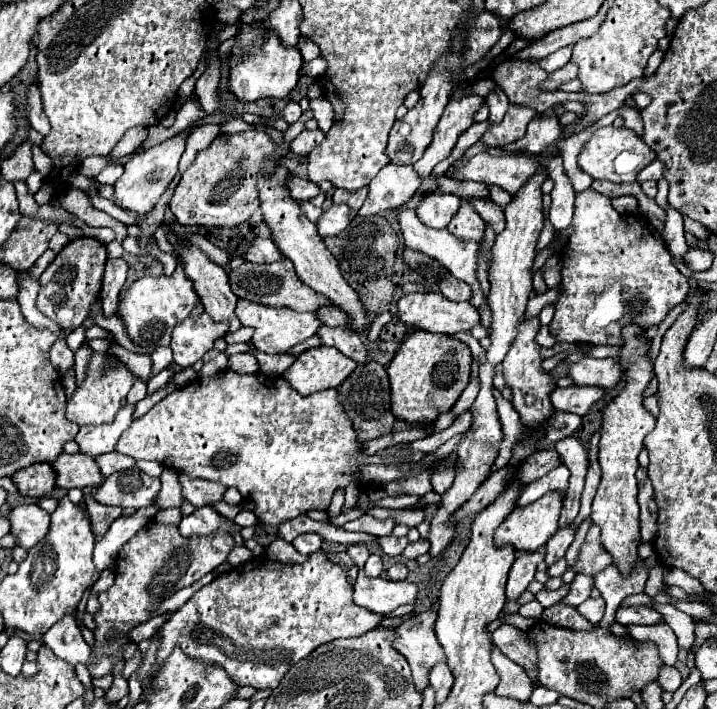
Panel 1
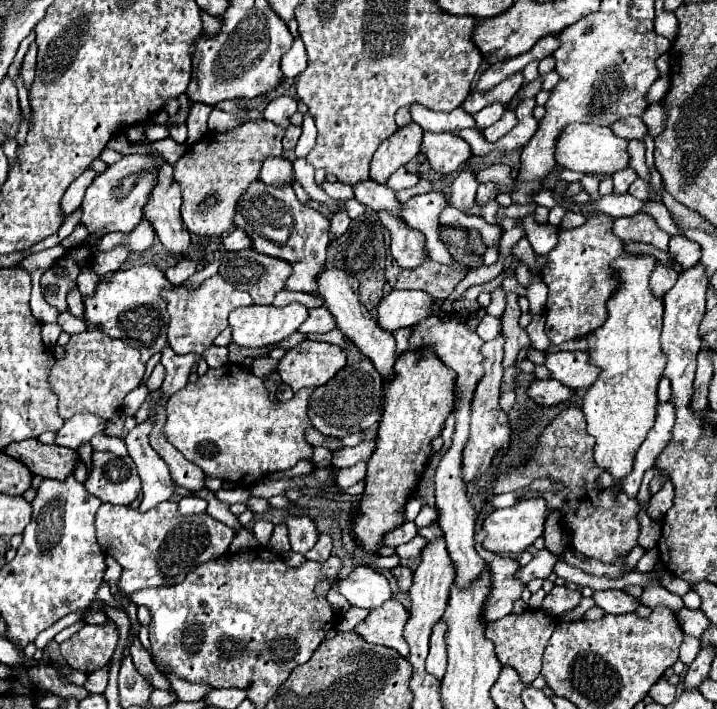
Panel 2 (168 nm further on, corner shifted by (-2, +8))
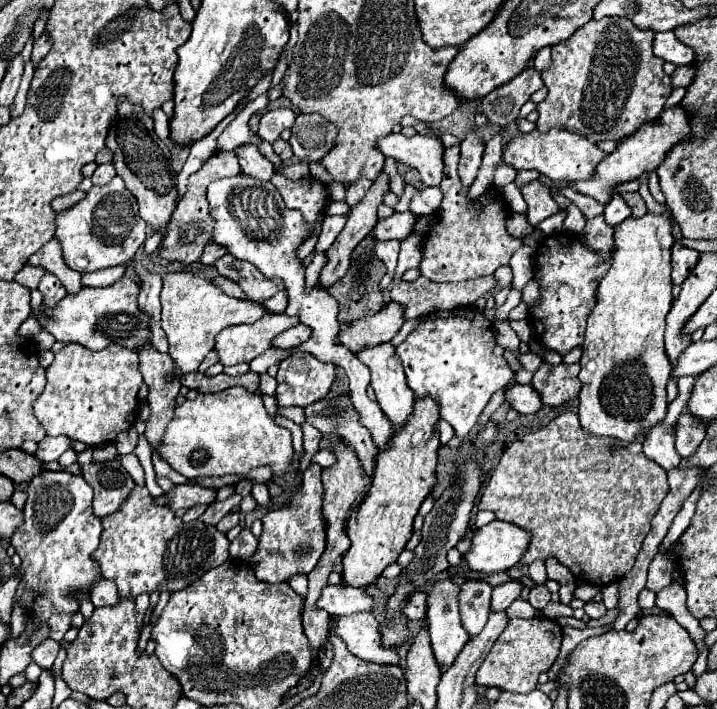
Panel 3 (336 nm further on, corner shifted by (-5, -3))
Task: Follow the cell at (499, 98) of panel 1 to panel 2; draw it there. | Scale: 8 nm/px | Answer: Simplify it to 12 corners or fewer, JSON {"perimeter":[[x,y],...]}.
{"perimeter":[[502,104],[486,106],[474,120],[480,129],[498,121],[504,112]]}

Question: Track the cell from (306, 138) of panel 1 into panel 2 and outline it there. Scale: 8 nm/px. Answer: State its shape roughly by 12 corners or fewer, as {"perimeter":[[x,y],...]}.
{"perimeter":[[288,126],[282,138],[284,150],[296,146],[302,130]]}

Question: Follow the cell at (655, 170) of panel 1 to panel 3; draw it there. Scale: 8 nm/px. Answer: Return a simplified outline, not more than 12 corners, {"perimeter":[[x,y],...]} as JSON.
{"perimeter":[[615,193],[603,215],[609,225],[617,227],[631,217],[631,209]]}

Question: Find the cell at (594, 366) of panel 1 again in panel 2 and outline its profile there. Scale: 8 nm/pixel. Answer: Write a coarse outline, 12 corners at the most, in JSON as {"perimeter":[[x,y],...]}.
{"perimeter":[[546,352],[550,378],[578,390],[594,384],[598,368],[586,352]]}

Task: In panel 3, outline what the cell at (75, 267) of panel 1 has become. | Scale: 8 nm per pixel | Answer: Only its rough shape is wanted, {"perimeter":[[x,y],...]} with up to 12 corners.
{"perimeter":[[45,273],[37,289],[55,307],[67,295],[53,273]]}

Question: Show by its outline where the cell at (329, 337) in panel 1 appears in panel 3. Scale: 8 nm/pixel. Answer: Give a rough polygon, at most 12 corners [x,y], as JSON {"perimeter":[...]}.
{"perimeter":[[299,323],[283,331],[273,347],[297,347],[311,337],[311,327]]}

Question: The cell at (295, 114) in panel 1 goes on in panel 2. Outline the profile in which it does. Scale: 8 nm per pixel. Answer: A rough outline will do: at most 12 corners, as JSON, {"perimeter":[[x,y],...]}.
{"perimeter":[[290,96],[272,100],[264,108],[264,120],[288,128],[296,112]]}

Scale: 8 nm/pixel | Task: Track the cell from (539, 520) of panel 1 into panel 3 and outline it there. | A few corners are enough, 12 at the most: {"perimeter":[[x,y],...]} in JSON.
{"perimeter":[[491,521],[477,529],[465,559],[499,573],[521,561],[527,529]]}

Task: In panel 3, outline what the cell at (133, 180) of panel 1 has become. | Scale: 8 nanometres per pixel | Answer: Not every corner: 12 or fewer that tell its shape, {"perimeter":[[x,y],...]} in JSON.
{"perimeter":[[119,175],[57,213],[79,273],[129,263],[147,239]]}

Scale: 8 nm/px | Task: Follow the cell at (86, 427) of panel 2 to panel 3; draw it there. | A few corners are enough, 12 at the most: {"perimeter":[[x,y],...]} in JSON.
{"perimeter":[[67,435],[47,437],[35,457],[57,461],[73,441]]}

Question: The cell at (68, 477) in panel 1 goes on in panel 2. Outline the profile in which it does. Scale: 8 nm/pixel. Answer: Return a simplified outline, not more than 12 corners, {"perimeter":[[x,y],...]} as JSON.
{"perimeter":[[36,438],[8,444],[4,454],[32,474],[64,480],[76,450],[40,444]]}

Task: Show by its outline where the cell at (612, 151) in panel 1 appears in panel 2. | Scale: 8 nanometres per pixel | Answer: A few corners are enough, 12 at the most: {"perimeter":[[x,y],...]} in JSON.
{"perimeter":[[568,124],[556,164],[576,172],[628,168],[628,140],[608,126]]}

